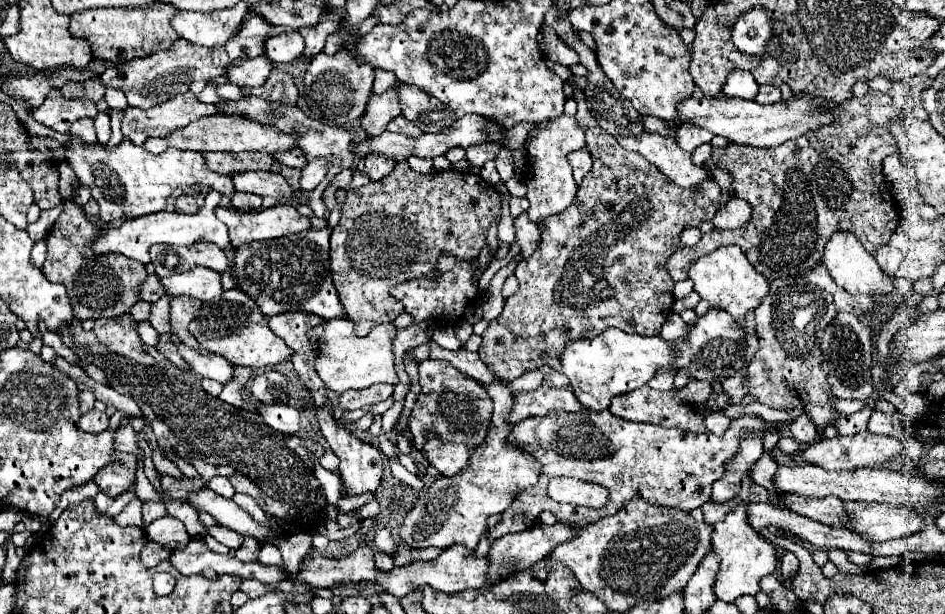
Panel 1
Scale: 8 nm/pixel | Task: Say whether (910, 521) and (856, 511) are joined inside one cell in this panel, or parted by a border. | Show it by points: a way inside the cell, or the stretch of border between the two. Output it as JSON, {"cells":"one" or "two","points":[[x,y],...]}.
{"cells":"one","points":[[883,517]]}

